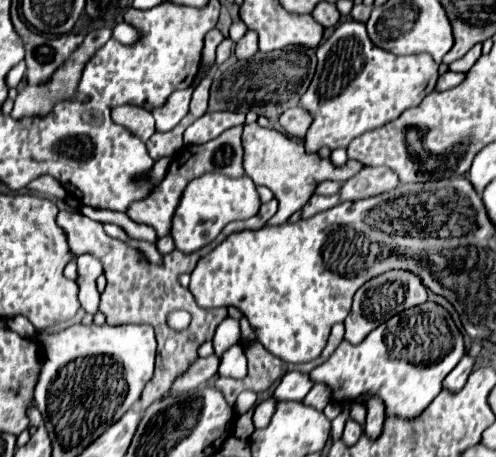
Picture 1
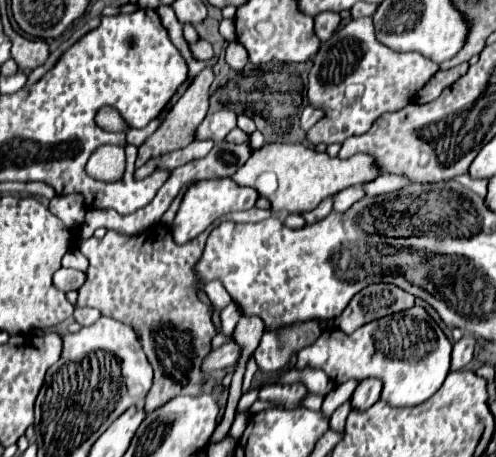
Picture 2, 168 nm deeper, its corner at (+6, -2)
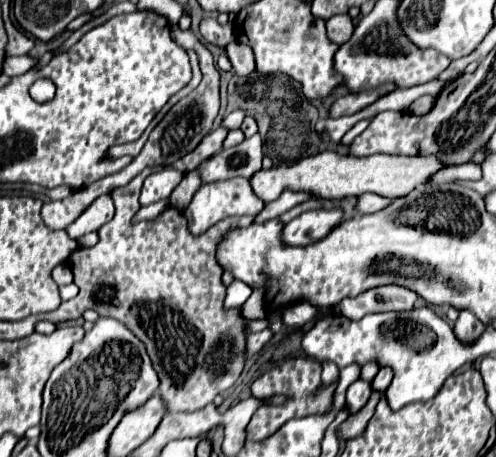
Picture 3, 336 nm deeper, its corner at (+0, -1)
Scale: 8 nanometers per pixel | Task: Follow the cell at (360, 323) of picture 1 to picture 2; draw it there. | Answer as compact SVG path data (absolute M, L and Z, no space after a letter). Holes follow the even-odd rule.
M370 284L364 290L360 290L350 300L348 306L334 320L334 324L346 334L354 332L356 328L360 328L362 324L368 324L372 320L412 308L414 296L394 284ZM348 306L350 306L350 316L348 316Z

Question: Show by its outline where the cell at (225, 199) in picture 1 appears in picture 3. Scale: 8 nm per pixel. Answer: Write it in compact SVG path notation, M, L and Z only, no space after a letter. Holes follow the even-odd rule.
M234 177L228 181L216 181L216 183L204 183L196 195L192 197L192 203L186 207L184 217L188 221L188 231L192 235L202 235L206 229L210 229L214 223L218 223L224 217L230 215L258 215L264 207L264 201L254 193L250 181L246 177Z

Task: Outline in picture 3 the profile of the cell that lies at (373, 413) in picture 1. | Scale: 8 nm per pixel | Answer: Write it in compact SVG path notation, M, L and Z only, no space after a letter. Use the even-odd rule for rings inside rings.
M380 369L372 381L372 389L378 393L384 393L390 383L392 383L392 369Z

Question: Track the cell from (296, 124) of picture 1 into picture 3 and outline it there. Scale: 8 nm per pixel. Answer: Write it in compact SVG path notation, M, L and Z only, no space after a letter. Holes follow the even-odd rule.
M356 93L356 95L344 95L338 97L332 107L328 109L328 117L342 117L342 115L352 115L358 113L360 109L368 107L370 103L374 103L378 97L376 93Z

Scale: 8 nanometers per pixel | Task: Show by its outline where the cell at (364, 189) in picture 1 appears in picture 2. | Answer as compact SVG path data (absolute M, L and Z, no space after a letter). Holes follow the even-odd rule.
M382 174L376 180L364 184L364 190L368 196L378 196L378 194L388 194L394 190L400 190L408 184L408 178L402 176L394 176L394 174Z

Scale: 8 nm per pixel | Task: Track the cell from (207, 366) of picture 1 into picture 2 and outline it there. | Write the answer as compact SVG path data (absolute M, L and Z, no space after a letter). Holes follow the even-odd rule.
M228 342L228 344L224 344L218 350L214 350L214 352L208 354L208 358L204 360L204 370L212 372L212 370L224 370L228 366L234 366L238 362L240 354L242 354L240 344Z

